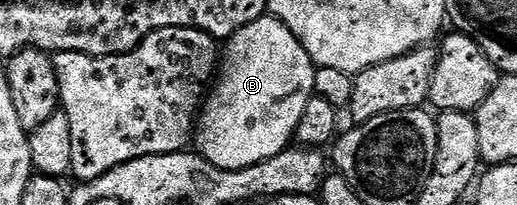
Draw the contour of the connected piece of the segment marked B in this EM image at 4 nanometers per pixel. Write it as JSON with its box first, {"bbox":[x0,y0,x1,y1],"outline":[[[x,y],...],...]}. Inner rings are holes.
{"bbox":[194,16,317,170],"outline":[[[265,16],[254,20],[254,24],[246,24],[223,43],[214,85],[198,114],[194,131],[195,149],[210,164],[227,170],[250,168],[289,149],[296,136],[298,120],[302,120],[302,111],[316,93],[314,76],[317,69],[316,63],[312,61],[306,48],[302,48],[294,32],[290,32],[290,28],[286,28],[286,24],[282,24],[277,18]]]}

